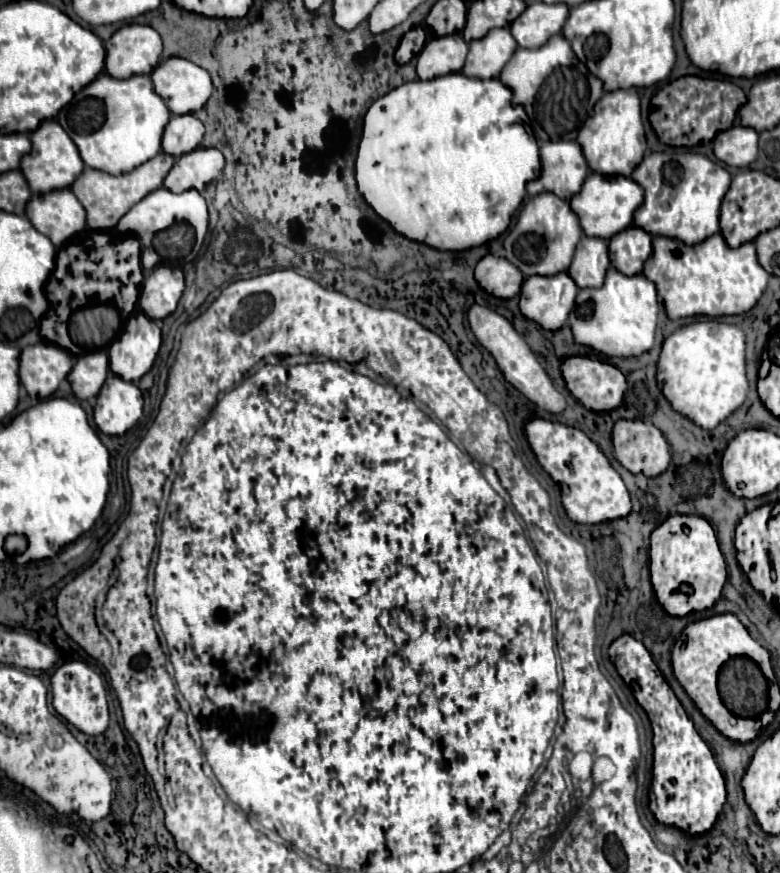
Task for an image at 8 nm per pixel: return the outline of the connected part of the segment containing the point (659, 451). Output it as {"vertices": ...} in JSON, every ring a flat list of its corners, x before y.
{"vertices":[[618,420,612,442,616,460,632,474,652,478,662,474,670,464,670,444,650,422]]}

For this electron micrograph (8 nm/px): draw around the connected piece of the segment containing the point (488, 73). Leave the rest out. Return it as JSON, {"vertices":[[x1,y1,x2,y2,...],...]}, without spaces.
{"vertices":[[490,30,486,38,480,38,478,42,470,42,470,54,466,58,466,66,462,72,470,78,498,78,502,72,502,66,510,60,510,54,518,44,514,42,514,36,510,30]]}

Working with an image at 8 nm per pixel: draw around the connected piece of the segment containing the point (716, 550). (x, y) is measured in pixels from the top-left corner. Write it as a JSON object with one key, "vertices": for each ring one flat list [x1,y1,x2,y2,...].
{"vertices":[[670,516,650,538,650,576,658,602,672,616,688,616,714,606,728,580,726,560,706,518]]}

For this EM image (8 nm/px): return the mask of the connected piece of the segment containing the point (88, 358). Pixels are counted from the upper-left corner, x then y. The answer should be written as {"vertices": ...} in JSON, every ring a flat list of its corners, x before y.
{"vertices":[[100,350,100,352,80,356,72,372,68,374,68,382,78,398,88,400,98,396,106,380,106,374,108,374,108,354]]}

